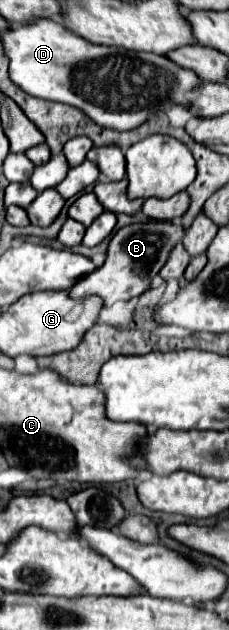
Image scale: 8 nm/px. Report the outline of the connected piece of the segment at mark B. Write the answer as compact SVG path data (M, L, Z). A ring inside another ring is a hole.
M142 222L142 224L130 224L120 228L108 246L106 262L92 274L84 276L76 282L76 286L70 290L72 298L84 298L84 296L100 296L106 306L112 306L118 300L130 300L132 296L140 296L150 288L152 278L162 270L162 266L168 260L168 254L172 248L184 238L184 226L174 222Z

